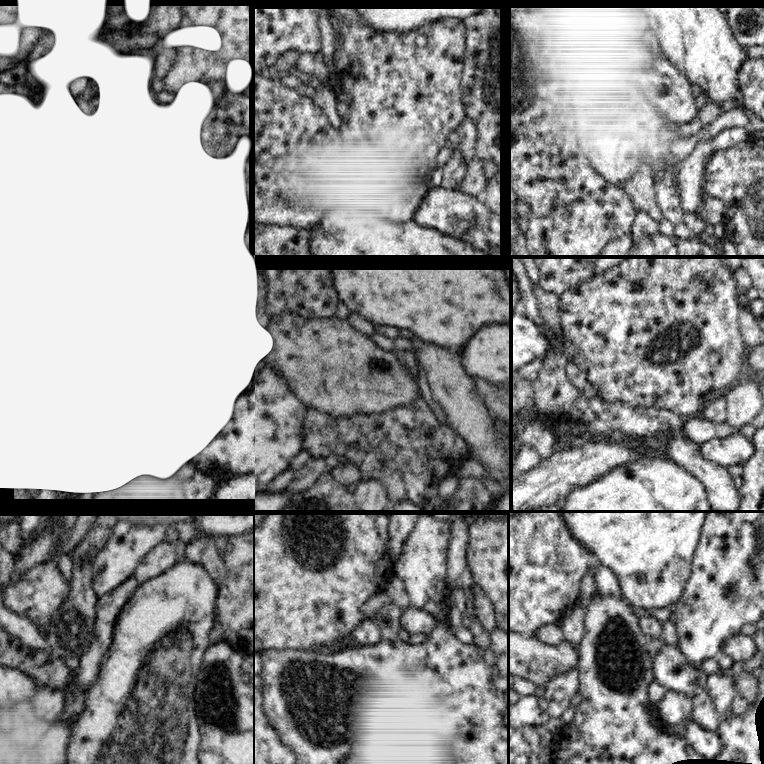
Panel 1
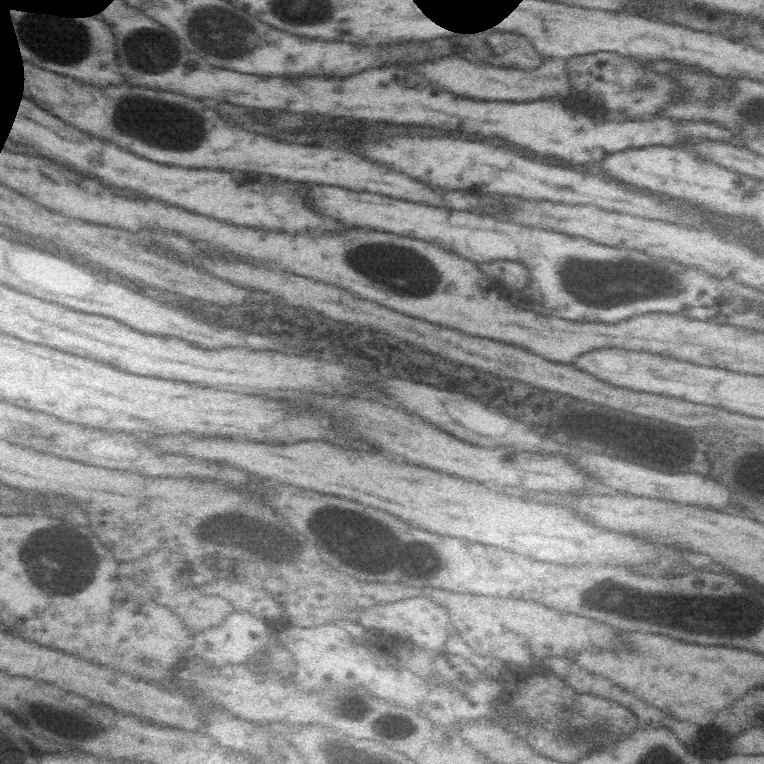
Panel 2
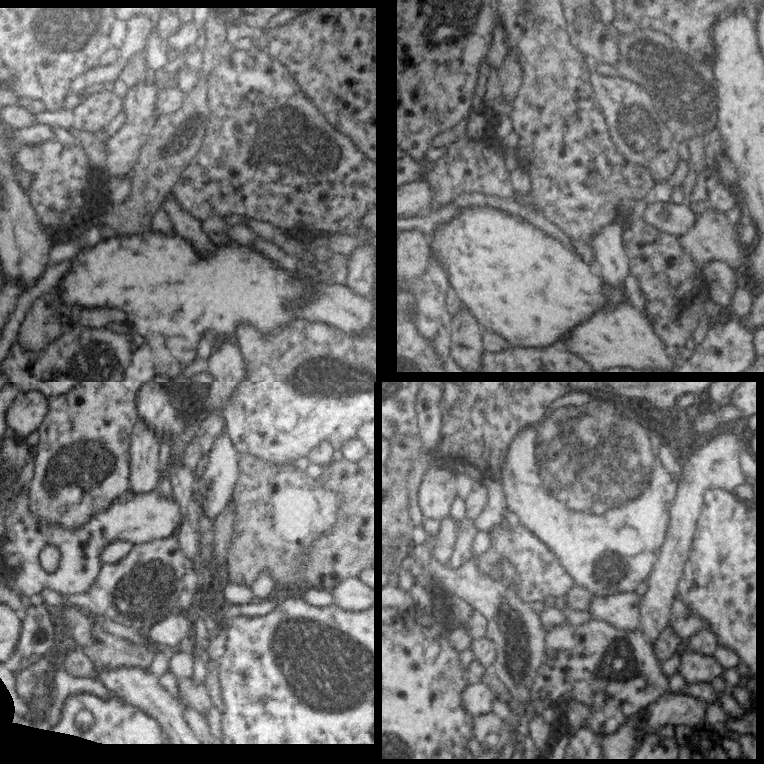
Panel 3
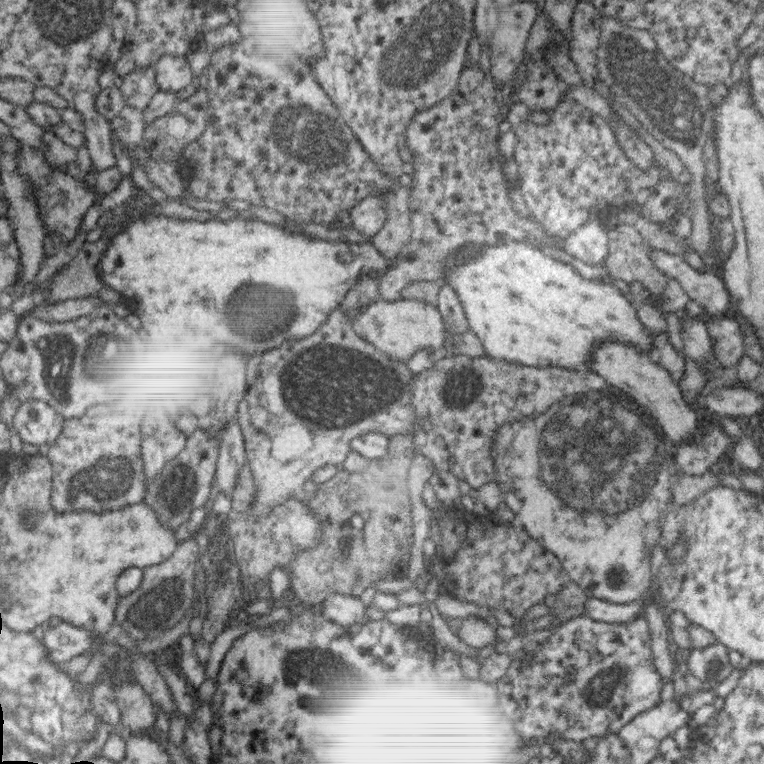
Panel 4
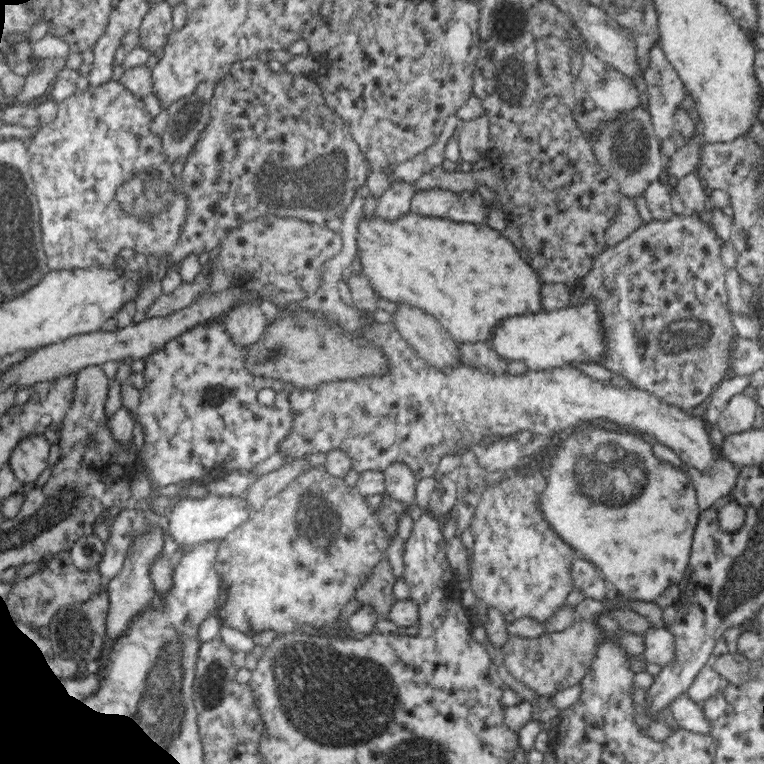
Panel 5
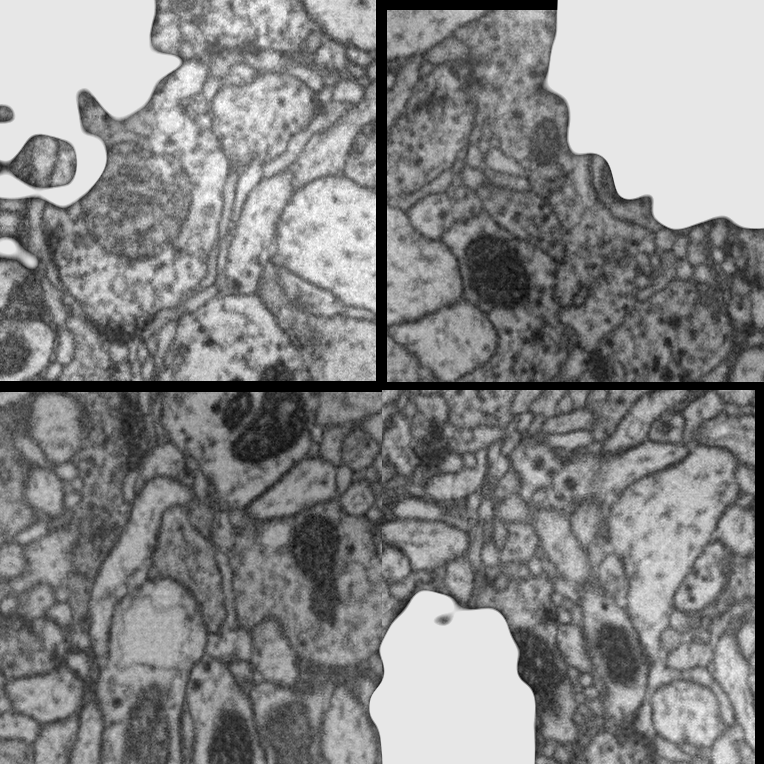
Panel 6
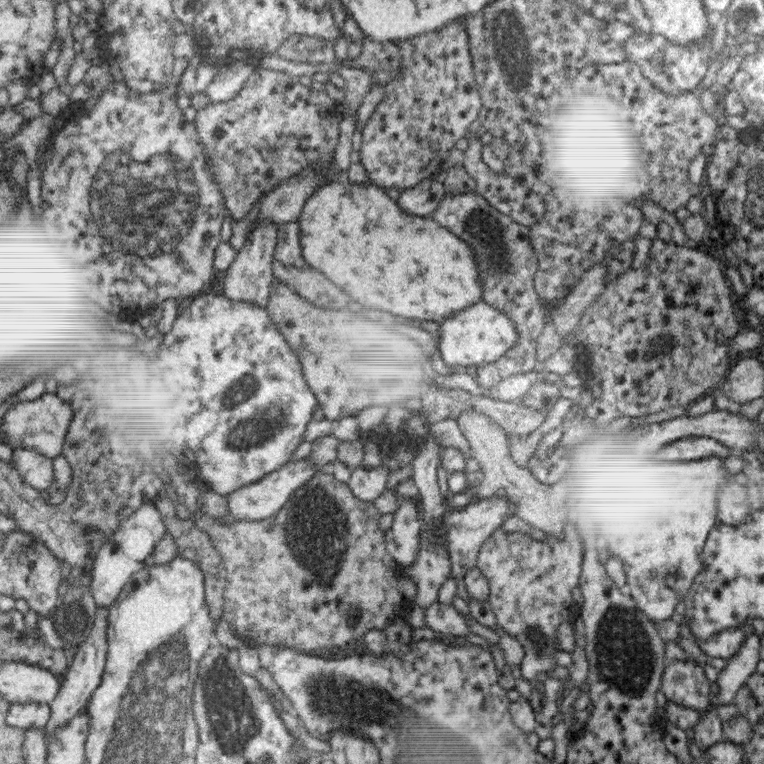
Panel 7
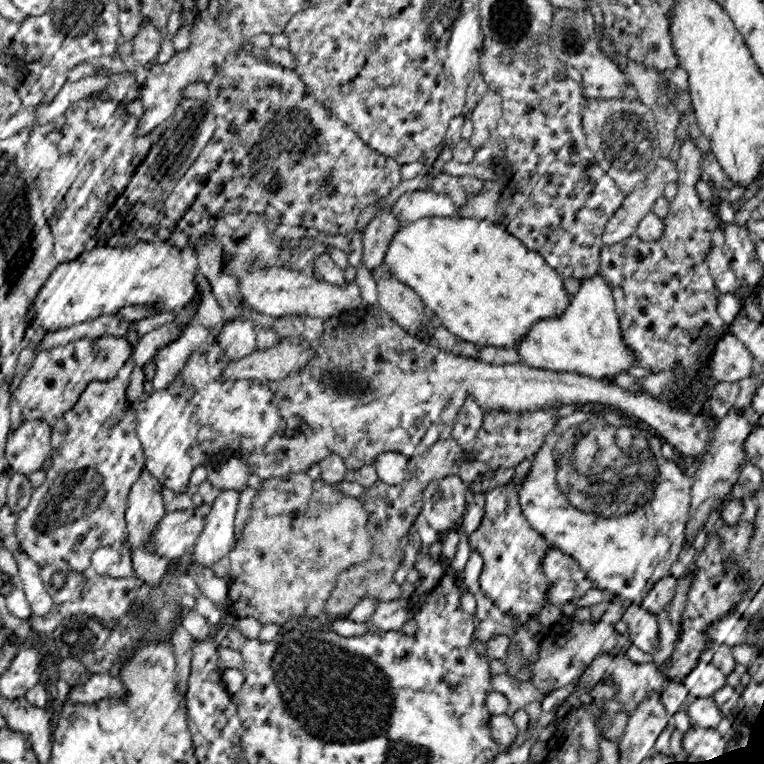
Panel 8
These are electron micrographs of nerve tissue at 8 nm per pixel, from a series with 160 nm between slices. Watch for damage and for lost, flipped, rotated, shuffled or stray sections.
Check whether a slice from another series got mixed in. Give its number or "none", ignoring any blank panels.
2

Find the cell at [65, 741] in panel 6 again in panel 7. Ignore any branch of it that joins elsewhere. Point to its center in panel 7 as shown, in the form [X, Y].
[85, 674]

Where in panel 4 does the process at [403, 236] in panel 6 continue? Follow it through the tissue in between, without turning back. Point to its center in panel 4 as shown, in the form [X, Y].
[533, 312]

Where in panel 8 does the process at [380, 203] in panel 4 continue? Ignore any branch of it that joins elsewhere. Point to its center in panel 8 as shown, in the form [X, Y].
[413, 206]

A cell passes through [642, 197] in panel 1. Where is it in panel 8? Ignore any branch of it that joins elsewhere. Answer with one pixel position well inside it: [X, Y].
[621, 133]

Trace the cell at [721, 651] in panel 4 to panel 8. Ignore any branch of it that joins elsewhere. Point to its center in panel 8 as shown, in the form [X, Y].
[706, 680]

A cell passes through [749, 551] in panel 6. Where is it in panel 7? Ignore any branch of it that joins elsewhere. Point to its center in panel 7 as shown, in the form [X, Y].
[734, 504]

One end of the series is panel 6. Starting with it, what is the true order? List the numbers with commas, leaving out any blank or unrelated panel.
6, 7, 1, 5, 8, 3, 4

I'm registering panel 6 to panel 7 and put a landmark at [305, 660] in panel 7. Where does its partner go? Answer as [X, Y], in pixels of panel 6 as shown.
[305, 670]

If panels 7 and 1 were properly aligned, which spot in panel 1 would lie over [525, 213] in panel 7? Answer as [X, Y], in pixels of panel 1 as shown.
[526, 220]

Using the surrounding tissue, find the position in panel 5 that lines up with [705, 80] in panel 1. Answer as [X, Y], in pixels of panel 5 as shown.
[704, 73]

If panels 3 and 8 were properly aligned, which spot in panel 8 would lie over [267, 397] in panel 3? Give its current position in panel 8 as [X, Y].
[275, 418]

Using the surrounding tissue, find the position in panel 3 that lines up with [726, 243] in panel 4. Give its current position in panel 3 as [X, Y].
[740, 232]

